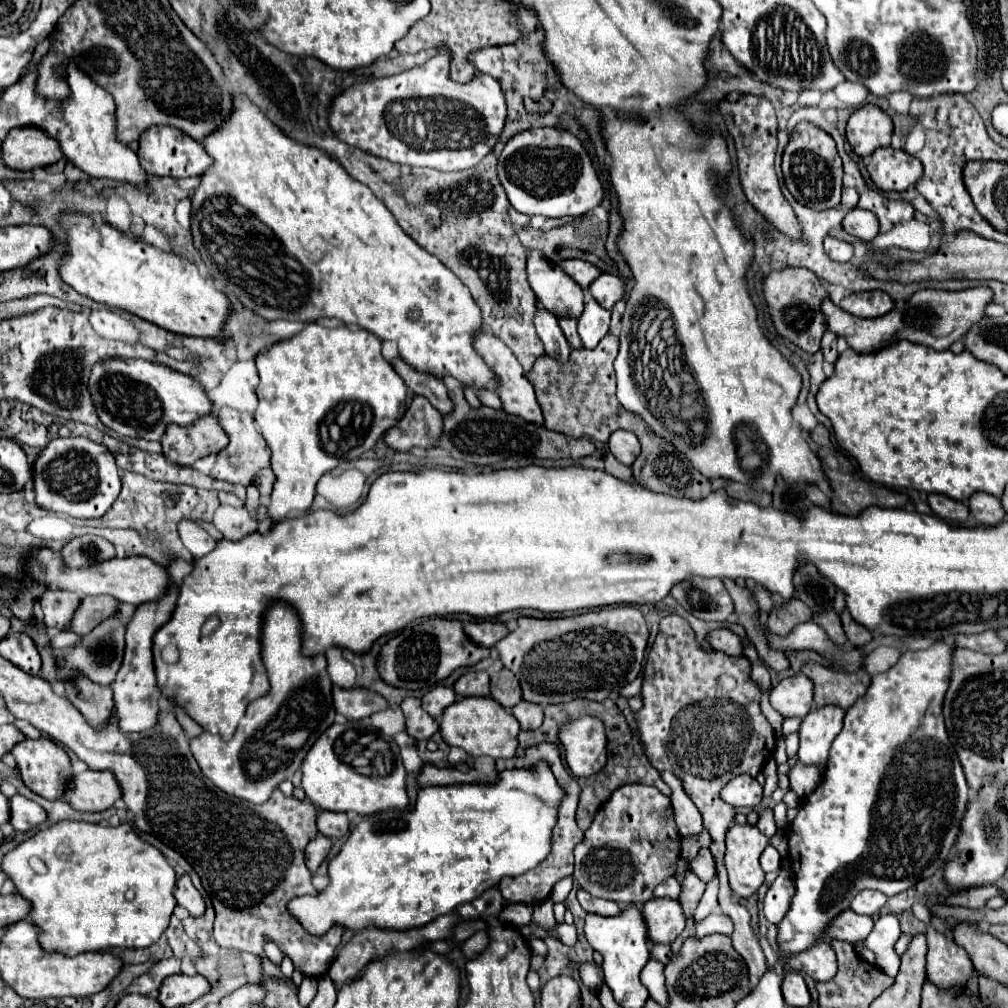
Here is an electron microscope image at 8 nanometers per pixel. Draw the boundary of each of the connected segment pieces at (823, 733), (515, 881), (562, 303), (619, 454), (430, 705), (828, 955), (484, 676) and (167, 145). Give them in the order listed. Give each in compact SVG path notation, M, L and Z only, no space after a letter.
M824 705L812 709L800 725L800 751L798 757L808 765L826 765L830 745L840 733L844 721L844 709L836 705Z
M556 745L548 747L548 749L540 749L540 747L532 747L532 751L526 751L524 757L514 757L514 759L504 759L504 761L496 761L496 767L498 771L502 773L504 769L532 769L538 761L546 761L548 767L552 769L560 789L564 789L564 797L560 801L560 807L558 807L558 821L552 829L552 851L548 853L548 857L538 863L534 869L526 871L526 875L518 875L518 877L504 877L498 885L498 889L502 891L504 899L510 901L510 903L526 903L526 905L540 905L542 901L546 901L552 893L552 887L556 881L560 881L564 875L572 875L572 865L574 865L574 855L572 855L572 849L576 847L576 843L580 843L582 839L582 831L578 829L576 821L574 821L574 815L576 815L576 807L578 807L578 799L580 799L580 785L572 779L572 775L564 769L562 765L562 759L560 759L560 751Z
M540 251L528 253L528 281L536 299L556 317L580 317L584 309L580 285Z
M614 431L610 435L610 441L608 441L608 447L612 451L612 455L622 463L622 465L632 465L636 461L636 457L640 455L640 443L636 439L634 433L630 431Z
M434 687L422 697L422 709L428 715L432 715L434 719L438 719L442 715L442 711L448 705L452 705L454 701L456 701L456 695L454 695L452 687Z
M820 939L798 955L790 955L786 963L794 971L810 975L814 981L828 981L836 975L836 955L826 939Z
M468 671L454 683L456 695L490 695L490 677L486 671Z
M154 125L140 135L140 149L138 149L140 165L146 173L158 177L198 177L212 165L212 157L204 151L202 143L194 141L192 137L184 135L180 129L170 125Z

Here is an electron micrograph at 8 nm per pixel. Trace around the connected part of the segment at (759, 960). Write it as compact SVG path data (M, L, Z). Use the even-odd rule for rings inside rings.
M668 615L660 621L658 637L648 653L642 683L644 707L634 715L642 745L650 763L658 771L672 771L686 795L698 807L704 829L710 831L710 853L716 861L722 913L734 923L732 947L742 955L750 971L754 987L766 973L768 965L760 943L750 927L750 913L736 903L728 885L724 867L724 837L730 829L736 809L720 799L720 789L734 777L748 773L756 777L776 751L776 735L768 719L760 711L760 687L750 679L750 661L746 657L730 657L722 651L704 651L696 641L692 627L680 615Z

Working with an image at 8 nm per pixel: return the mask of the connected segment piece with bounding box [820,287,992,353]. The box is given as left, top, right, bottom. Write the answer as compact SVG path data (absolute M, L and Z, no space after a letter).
M972 287L964 291L924 289L924 291L916 291L902 309L892 309L888 315L880 319L860 319L848 315L830 299L822 301L820 311L826 317L828 329L838 337L844 337L846 343L858 353L872 353L882 347L888 347L892 341L902 341L902 339L940 351L940 349L948 349L954 341L962 339L964 333L984 317L984 309L990 303L990 299L992 299L992 291L988 287Z

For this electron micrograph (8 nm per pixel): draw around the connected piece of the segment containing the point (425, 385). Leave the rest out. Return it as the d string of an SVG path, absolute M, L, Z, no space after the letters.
M396 357L392 359L392 367L402 375L402 379L406 381L406 385L416 393L416 395L422 395L426 397L442 415L448 415L452 413L454 405L448 397L448 391L446 391L446 385L442 379L436 379L428 373L420 373L420 371L414 371L412 365L408 365L402 357Z

